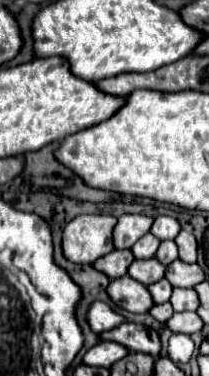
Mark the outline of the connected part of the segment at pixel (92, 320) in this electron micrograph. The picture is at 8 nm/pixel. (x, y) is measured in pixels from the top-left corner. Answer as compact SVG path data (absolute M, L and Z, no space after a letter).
M93 302L93 304L89 306L85 318L87 318L87 322L89 322L89 328L91 328L93 332L97 332L97 334L119 326L119 322L125 322L125 318L119 316L119 314L115 314L115 312L109 308L109 304L105 304L105 302Z

